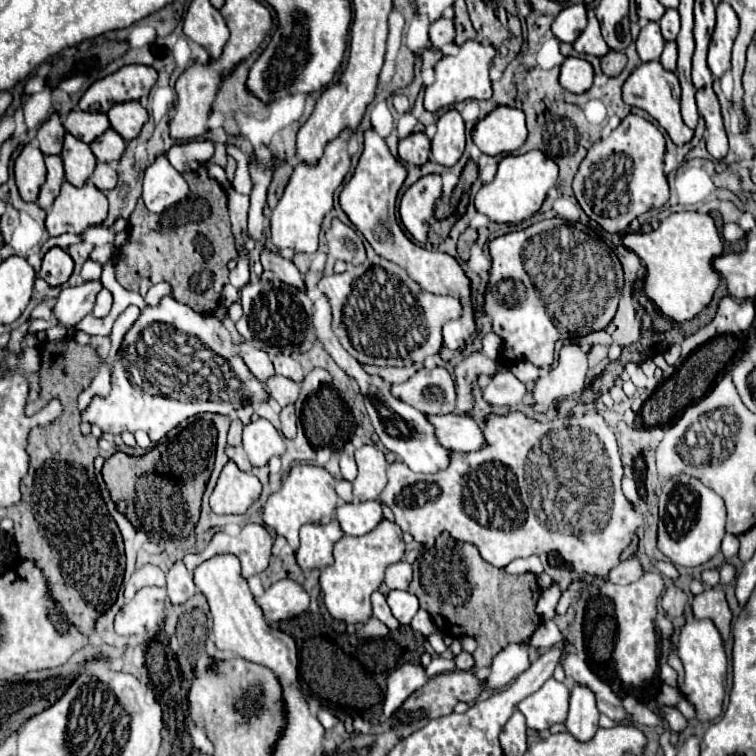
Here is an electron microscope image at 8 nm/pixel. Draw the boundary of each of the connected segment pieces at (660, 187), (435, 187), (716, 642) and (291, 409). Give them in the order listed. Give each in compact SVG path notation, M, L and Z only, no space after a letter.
M637 115L625 117L607 139L597 141L577 179L573 179L573 193L587 217L597 221L609 233L623 233L629 223L641 213L663 207L670 197L670 188L663 173L665 139L663 133L649 121Z
M425 175L411 185L401 197L401 223L413 235L415 241L425 243L429 231L429 219L433 217L433 205L441 195L441 177Z
M693 619L687 623L679 635L677 655L685 669L685 683L683 693L687 701L695 707L699 721L713 721L723 711L723 697L725 697L725 677L727 677L727 655L723 649L721 635L717 627L709 619Z
M294 404L285 406L280 413L281 431L285 437L296 437L298 415L296 416L296 409Z

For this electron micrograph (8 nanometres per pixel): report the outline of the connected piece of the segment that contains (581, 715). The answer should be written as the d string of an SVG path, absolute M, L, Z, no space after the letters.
M575 685L571 689L571 699L569 699L569 717L565 721L567 731L581 743L587 743L593 739L597 731L597 721L599 721L599 711L595 703L595 695L591 689Z

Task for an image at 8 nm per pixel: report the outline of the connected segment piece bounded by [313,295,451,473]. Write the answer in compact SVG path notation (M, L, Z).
M321 295L317 301L315 301L315 313L313 313L313 325L315 325L315 333L317 333L317 339L321 341L323 349L333 357L333 361L349 375L353 377L359 387L361 387L361 393L365 395L365 407L367 407L367 413L369 413L369 419L381 439L381 443L393 451L411 471L415 473L437 473L437 471L443 471L449 467L449 461L451 461L451 451L445 449L439 441L437 441L437 435L435 435L435 427L433 423L429 423L427 415L409 407L407 403L401 403L401 399L389 395L389 385L379 377L379 375L367 375L361 367L361 363L357 363L357 359L353 359L339 343L339 339L333 335L331 331L331 305L329 305L329 299L325 295Z

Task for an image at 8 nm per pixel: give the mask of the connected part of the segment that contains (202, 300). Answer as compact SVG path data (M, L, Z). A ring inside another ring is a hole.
M185 171L183 177L189 183L189 195L161 215L147 211L141 199L137 201L135 211L129 215L131 243L119 249L113 259L113 269L115 279L127 291L145 295L151 285L165 281L171 285L175 301L209 315L221 301L221 289L229 275L227 263L237 257L227 213L227 193L207 173L193 177L193 171ZM195 189L201 189L201 193L193 193ZM203 273L211 273L211 279L205 279Z

